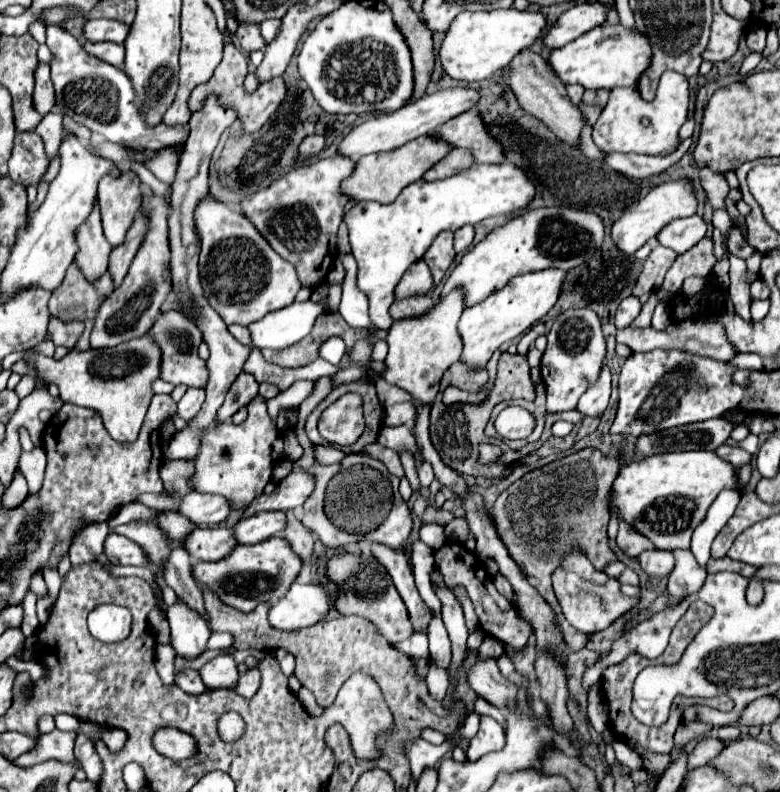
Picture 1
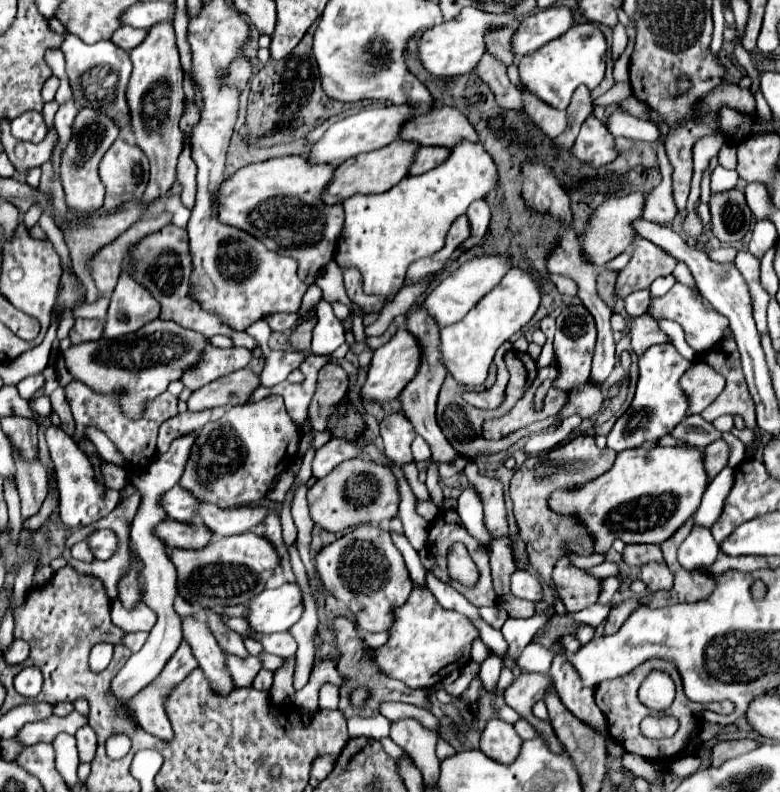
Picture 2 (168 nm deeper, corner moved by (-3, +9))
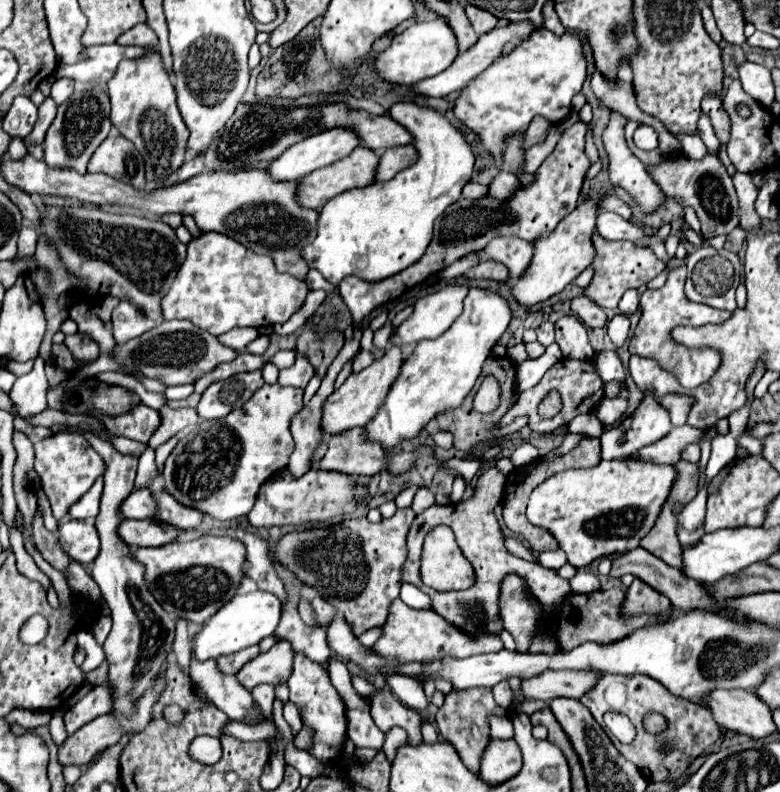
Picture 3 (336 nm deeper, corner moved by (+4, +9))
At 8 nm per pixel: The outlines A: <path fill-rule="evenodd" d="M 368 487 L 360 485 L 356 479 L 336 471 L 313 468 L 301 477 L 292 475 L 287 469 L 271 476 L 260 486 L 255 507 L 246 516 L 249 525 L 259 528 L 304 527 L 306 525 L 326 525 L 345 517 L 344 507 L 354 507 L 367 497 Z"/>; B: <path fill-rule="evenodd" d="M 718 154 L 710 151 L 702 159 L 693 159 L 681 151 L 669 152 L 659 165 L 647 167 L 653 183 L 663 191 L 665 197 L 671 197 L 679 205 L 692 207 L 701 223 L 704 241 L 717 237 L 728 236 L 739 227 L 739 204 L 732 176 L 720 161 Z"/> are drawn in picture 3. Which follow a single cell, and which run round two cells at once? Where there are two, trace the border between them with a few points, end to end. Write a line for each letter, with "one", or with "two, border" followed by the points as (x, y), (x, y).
A: one
B: one

